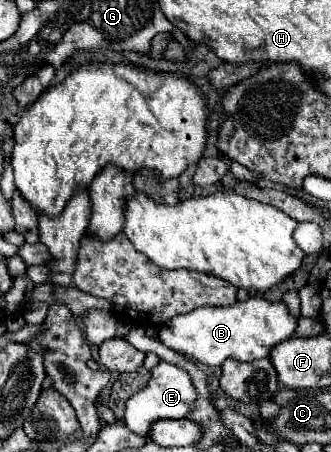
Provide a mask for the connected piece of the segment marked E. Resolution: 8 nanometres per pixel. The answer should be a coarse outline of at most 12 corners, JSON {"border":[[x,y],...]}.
{"border":[[160,360],[144,390],[126,402],[124,422],[148,436],[160,418],[194,408],[190,374]]}

